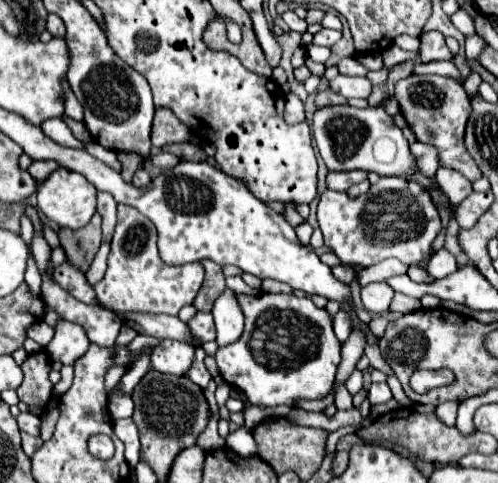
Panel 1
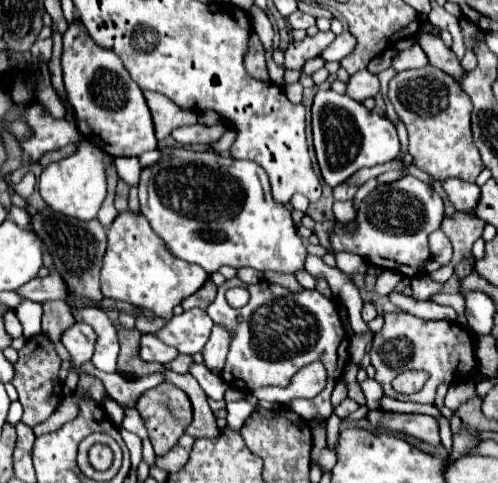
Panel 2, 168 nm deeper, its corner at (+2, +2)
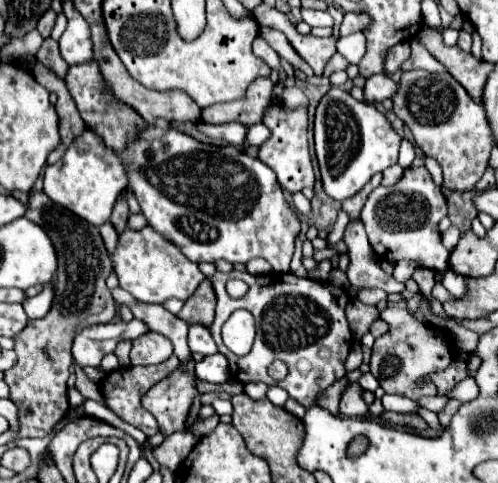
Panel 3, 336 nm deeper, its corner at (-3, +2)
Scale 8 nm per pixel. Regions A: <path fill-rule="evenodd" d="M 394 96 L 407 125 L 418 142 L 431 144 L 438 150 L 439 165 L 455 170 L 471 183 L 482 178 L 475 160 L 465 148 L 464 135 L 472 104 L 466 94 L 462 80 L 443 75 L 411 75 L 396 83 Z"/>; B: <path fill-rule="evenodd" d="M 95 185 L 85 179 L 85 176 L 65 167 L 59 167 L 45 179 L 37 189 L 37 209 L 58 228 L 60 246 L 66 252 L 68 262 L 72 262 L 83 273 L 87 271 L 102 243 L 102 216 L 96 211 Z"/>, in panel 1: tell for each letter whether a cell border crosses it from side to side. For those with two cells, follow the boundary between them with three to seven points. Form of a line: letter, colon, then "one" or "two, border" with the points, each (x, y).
A: one
B: two, border (95, 210), (90, 220), (83, 227), (76, 229), (61, 227), (58, 229)

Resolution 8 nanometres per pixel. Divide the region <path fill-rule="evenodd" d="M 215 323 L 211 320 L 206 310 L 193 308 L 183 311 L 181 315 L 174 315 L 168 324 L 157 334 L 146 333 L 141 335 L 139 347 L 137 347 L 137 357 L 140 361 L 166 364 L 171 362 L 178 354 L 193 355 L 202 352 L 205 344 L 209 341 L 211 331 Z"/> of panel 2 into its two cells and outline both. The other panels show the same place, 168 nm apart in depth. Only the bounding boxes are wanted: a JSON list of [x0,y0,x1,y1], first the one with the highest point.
[[156,308,215,355],[137,333,179,364]]

